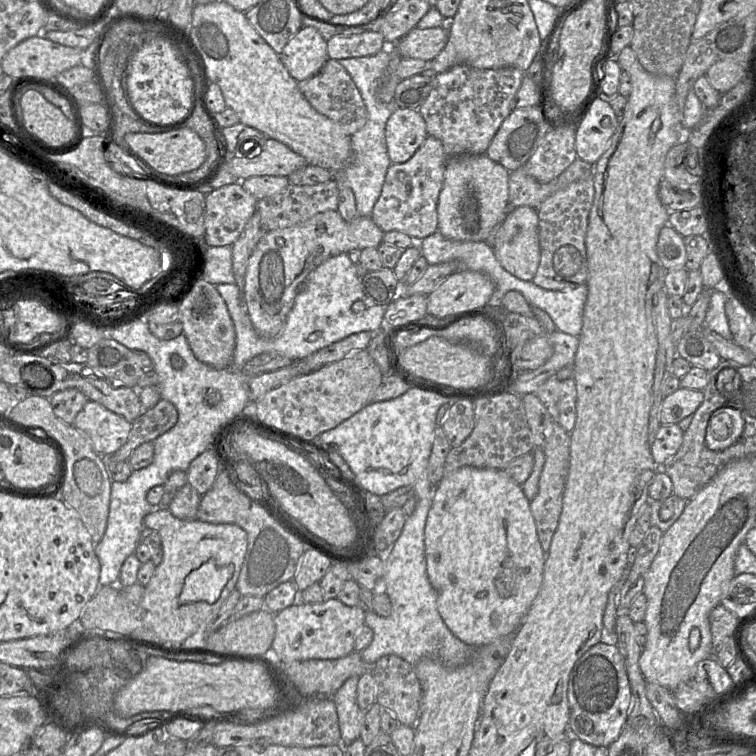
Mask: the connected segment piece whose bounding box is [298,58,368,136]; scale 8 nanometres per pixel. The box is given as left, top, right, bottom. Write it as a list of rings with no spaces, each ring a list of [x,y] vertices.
[[[329,58],[319,73],[298,82],[299,90],[320,114],[340,125],[346,134],[352,136],[368,120],[368,111],[361,94],[346,69],[334,59]]]

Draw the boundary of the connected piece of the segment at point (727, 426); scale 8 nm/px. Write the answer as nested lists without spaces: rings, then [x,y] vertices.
[[[720,408],[709,419],[705,443],[713,451],[724,450],[742,435],[745,421],[742,413],[734,408]]]

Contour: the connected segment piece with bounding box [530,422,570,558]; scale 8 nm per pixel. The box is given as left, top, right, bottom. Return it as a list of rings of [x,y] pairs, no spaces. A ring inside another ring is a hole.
[[[554,422],[552,433],[541,449],[545,455],[545,463],[539,479],[538,493],[530,502],[530,509],[536,523],[539,541],[546,558],[562,512],[563,494],[569,473],[570,434],[559,424]]]

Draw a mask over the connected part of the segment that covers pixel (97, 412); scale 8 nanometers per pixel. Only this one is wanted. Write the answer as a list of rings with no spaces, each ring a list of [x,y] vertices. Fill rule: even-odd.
[[[88,401],[76,415],[73,426],[90,441],[101,456],[112,456],[127,441],[132,423],[101,404]]]

